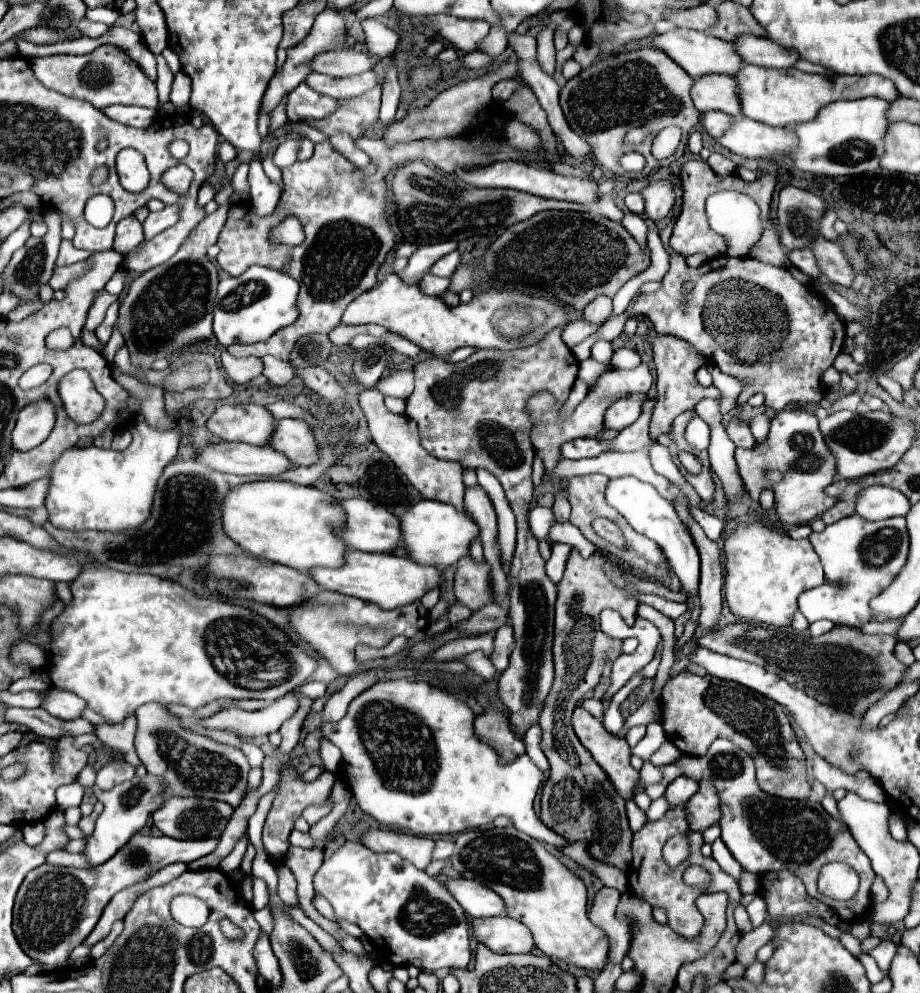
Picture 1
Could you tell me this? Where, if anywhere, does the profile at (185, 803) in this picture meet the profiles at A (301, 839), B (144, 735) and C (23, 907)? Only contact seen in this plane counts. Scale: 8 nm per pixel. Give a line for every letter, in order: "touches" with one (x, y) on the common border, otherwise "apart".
A: apart
B: touches (203, 797)
C: touches (188, 839)

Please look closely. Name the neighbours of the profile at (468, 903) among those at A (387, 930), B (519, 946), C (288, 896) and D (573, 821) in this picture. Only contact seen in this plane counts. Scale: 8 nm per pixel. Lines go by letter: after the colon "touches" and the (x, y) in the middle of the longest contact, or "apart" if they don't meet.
A: touches (457, 900)
B: touches (488, 916)
C: apart
D: apart

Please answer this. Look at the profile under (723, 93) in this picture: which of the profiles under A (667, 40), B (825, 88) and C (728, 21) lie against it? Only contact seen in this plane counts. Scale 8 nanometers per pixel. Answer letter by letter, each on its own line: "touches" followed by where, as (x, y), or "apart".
A: touches (715, 73)
B: touches (738, 95)
C: apart

